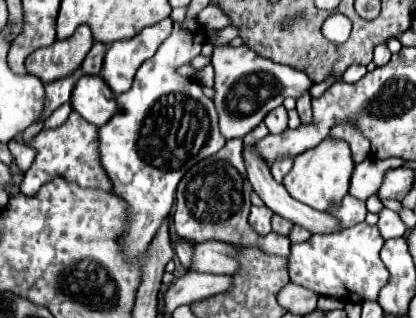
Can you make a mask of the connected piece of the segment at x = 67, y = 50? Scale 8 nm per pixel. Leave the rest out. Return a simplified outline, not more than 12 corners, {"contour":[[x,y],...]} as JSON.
{"contour":[[88,25],[26,57],[42,83],[72,75],[94,39]]}

